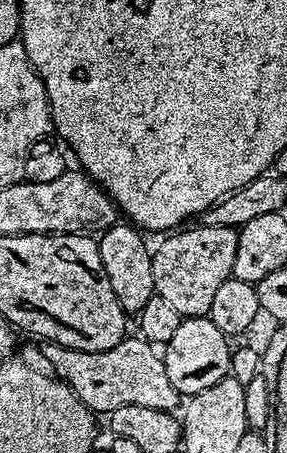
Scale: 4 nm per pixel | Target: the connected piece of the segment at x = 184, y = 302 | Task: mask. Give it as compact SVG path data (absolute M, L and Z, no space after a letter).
M193 226L194 228L187 227L163 237L166 239L155 246L151 258L155 294L169 301L182 318L209 315L218 289L232 275L237 251L237 229L231 226Z

